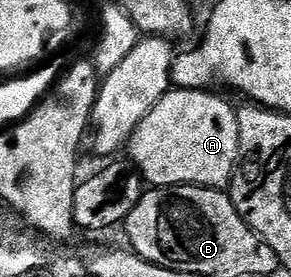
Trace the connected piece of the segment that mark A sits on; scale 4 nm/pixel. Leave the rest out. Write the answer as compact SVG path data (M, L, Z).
M171 89L140 121L130 136L133 166L151 188L213 187L222 189L234 177L240 158L238 113L226 99L209 90Z

